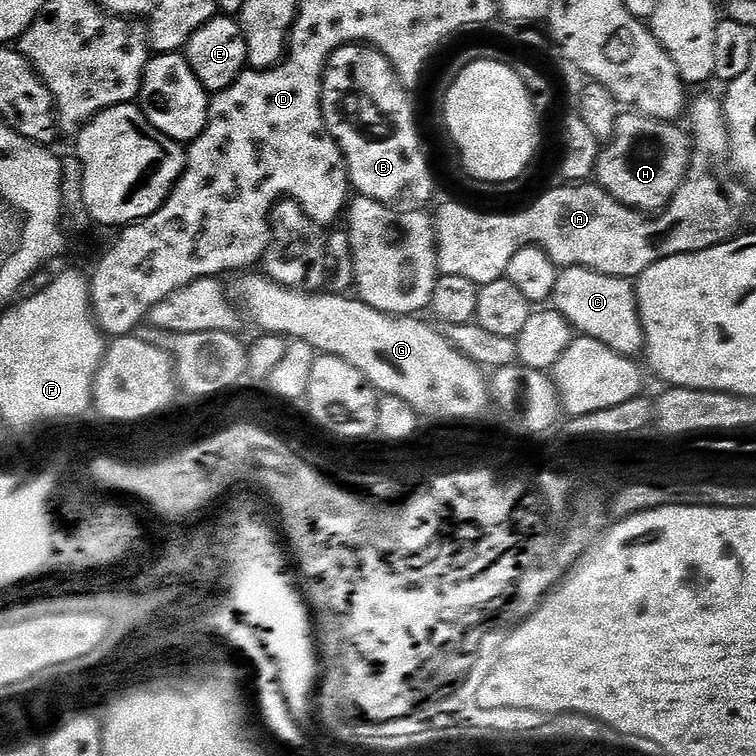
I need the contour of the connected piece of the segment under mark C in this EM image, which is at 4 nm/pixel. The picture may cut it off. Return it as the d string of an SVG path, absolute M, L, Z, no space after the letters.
M592 268L563 269L556 283L554 307L561 312L579 335L589 336L623 356L639 357L645 351L644 327L632 280L607 276Z

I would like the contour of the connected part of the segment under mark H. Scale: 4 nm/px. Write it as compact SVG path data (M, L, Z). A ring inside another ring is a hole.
M635 110L621 111L614 126L614 134L600 149L594 173L595 183L605 188L618 202L627 208L637 209L645 214L655 214L666 207L674 198L678 186L688 177L688 163L692 157L692 146L687 131L680 129L679 123L659 120L653 116L643 116Z

